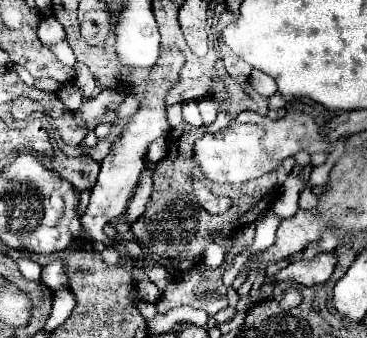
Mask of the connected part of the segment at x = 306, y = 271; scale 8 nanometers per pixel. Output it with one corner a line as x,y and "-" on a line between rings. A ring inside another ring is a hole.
319,253
311,261
299,259
299,261
289,263
287,267
283,267
273,277
269,277
267,273
263,273
263,283
293,281
293,283
311,287
311,285
325,283
331,277
333,269
335,269
335,257
333,257
333,253

